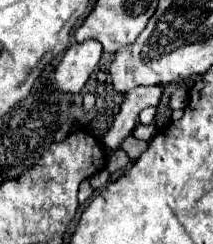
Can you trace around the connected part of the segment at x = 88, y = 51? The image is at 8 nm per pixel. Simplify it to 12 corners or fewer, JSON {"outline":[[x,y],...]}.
{"outline":[[95,40],[73,44],[51,70],[51,88],[83,90],[101,58]]}

